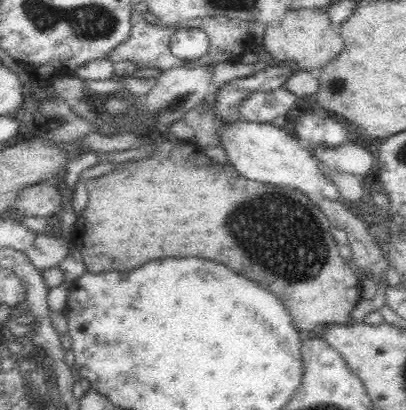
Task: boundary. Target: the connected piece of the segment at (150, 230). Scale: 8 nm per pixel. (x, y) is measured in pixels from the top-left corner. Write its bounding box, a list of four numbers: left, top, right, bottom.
[70,136,362,331]

